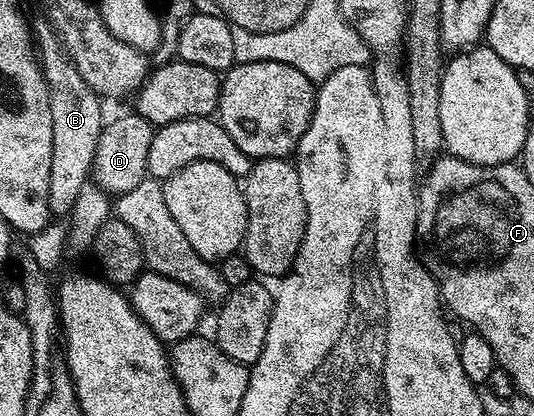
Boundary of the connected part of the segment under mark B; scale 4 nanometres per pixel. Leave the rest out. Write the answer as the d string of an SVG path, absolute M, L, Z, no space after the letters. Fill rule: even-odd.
M40 18L33 24L33 43L39 67L47 83L49 114L53 114L53 154L49 162L49 206L56 217L66 217L77 201L83 183L93 174L95 151L103 132L105 117L100 97L81 78L77 66L67 56L63 43L50 20Z

